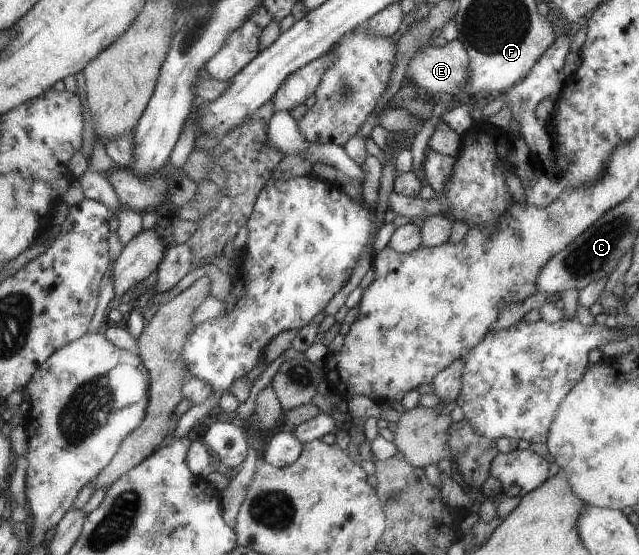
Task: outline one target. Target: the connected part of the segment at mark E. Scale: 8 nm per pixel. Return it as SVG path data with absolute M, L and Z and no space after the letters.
M455 39L446 42L443 47L434 44L425 47L423 51L416 51L411 54L411 59L407 63L406 77L408 81L415 83L417 87L433 93L437 97L449 97L449 94L459 94L461 87L467 85L467 75L469 75L470 60L466 53L466 48L462 43Z

